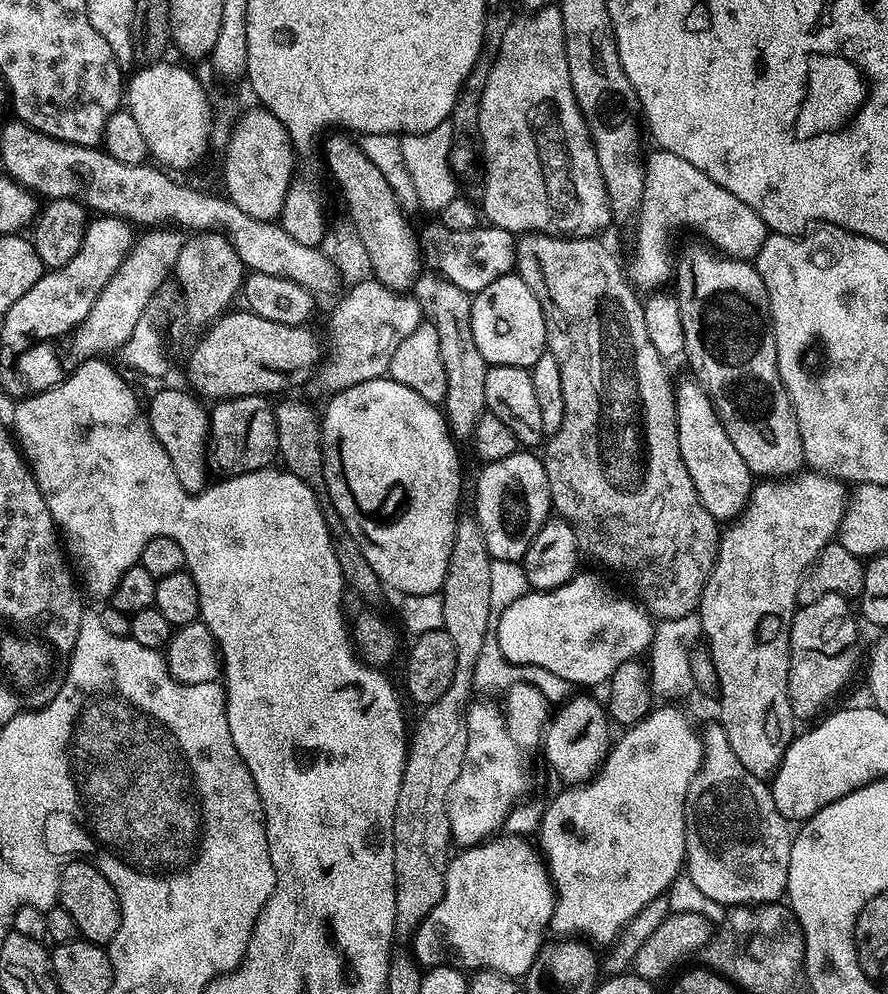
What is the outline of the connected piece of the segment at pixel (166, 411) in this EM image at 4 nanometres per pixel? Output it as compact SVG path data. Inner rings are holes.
M164 388L161 392L154 393L152 401L149 404L147 401L146 415L152 427L152 433L158 438L162 450L166 450L166 454L170 454L176 481L184 487L185 492L195 494L204 491L210 480L208 467L210 412L207 407L203 408L199 404L201 401L191 391L188 392L183 392L180 388Z

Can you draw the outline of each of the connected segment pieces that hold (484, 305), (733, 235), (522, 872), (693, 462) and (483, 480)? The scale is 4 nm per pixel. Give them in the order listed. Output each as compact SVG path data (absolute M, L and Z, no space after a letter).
M509 274L490 282L481 292L472 296L472 325L474 326L474 342L482 358L488 365L501 364L502 366L518 366L532 369L534 362L546 351L546 322L542 314L542 306L538 306L538 298L534 298L534 290L522 282L522 278Z
M659 150L653 151L647 157L644 166L644 197L638 217L640 230L636 236L636 269L630 272L635 283L644 290L656 290L661 286L667 285L670 280L670 256L668 260L668 227L671 224L689 224L696 232L701 232L703 239L711 247L721 251L726 256L732 256L736 260L755 261L756 255L762 250L766 238L770 235L770 229L746 206L746 202L741 202L739 198L734 198L730 190L722 190L718 182L710 182L702 170L690 166L683 158L678 158L678 154L670 154Z
M496 834L485 843L465 847L457 856L455 853L449 859L442 902L430 910L414 933L414 960L417 965L429 969L451 964L461 970L501 972L503 976L513 978L522 978L528 973L542 951L544 931L549 931L556 905L556 894L548 877L548 869L539 851L528 843L523 836Z
M687 378L675 385L676 425L678 426L678 450L686 470L690 470L690 482L698 490L698 498L706 510L718 522L728 522L740 515L754 487L752 471L742 462L742 454L730 442L730 434L722 426L706 390L700 381Z
M517 450L510 458L489 460L483 467L476 480L474 515L486 538L486 550L493 560L523 561L530 542L553 511L543 459L535 451Z

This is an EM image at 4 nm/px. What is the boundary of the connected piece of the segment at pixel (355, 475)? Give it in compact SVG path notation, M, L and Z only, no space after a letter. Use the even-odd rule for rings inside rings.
M381 378L379 380L367 380L361 384L355 384L349 388L339 389L335 393L337 396L333 398L328 404L328 409L323 409L322 412L322 427L324 430L324 477L326 478L326 496L330 503L334 506L334 510L338 510L338 514L342 518L342 522L346 526L346 530L350 530L350 538L354 538L354 542L358 542L358 550L362 550L362 554L366 554L366 562L370 562L370 566L374 566L374 574L378 574L381 585L385 589L393 588L396 592L405 592L409 598L418 596L430 596L439 593L444 586L444 579L446 578L446 570L450 562L450 550L454 546L454 530L456 529L456 522L460 508L460 456L456 453L457 441L454 439L447 419L439 407L430 402L426 402L426 398L422 398L422 394L414 394L414 390L410 390L410 386L402 386L402 382L391 378Z

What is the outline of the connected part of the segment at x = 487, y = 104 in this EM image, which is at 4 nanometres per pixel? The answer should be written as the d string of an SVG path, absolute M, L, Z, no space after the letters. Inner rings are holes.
M549 6L547 8L537 8L531 14L525 16L528 16L525 18L525 20L518 20L518 18L513 19L509 29L506 30L506 34L503 35L501 49L498 50L496 61L494 62L493 68L490 70L490 76L487 79L486 88L482 93L481 118L478 119L478 126L480 127L481 134L481 146L483 148L482 189L484 188L484 206L482 204L482 212L485 217L488 215L487 223L491 225L491 227L501 228L502 230L506 230L507 232L513 234L523 234L525 232L544 232L548 236L562 236L565 238L596 238L601 235L599 232L602 231L607 224L611 225L613 223L612 211L608 205L606 186L602 182L602 170L598 166L598 154L592 145L592 136L588 133L588 127L584 121L584 116L580 112L578 102L574 98L574 90L570 86L570 66L566 62L566 42L564 41L564 31L562 30L562 14L560 13L559 7Z

